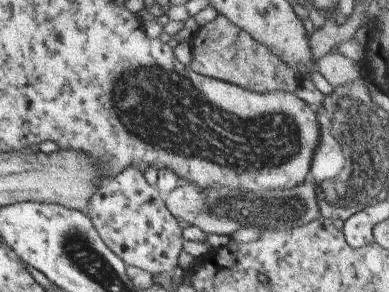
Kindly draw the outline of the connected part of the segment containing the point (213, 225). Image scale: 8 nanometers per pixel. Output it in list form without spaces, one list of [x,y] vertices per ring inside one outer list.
[[[310,178],[289,189],[255,193],[220,185],[208,190],[190,184],[170,191],[164,204],[175,219],[197,226],[206,236],[215,233],[227,235],[229,239],[233,231],[242,227],[257,226],[260,231],[285,231],[305,225],[319,215],[314,185]]]

